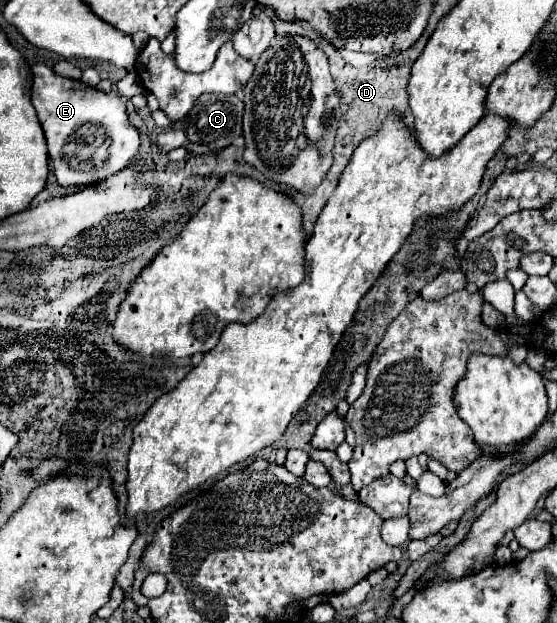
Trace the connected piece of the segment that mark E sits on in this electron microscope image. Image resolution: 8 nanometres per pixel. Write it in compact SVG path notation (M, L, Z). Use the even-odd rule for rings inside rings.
M44 63L32 67L32 103L38 111L56 181L76 191L122 171L140 149L140 133L128 121L126 105L116 91L102 93L82 81L56 75Z

